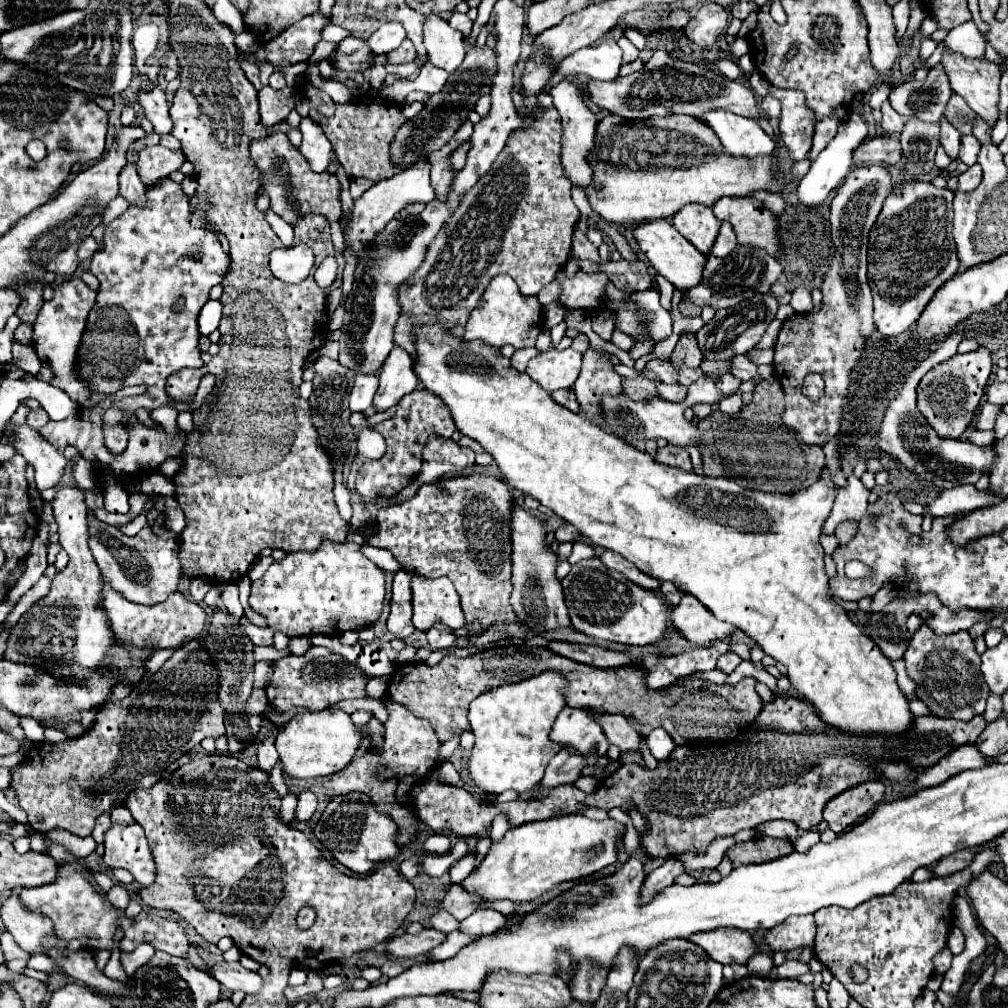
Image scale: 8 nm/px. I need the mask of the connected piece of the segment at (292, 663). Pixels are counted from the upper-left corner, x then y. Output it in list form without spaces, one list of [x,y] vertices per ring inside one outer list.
[[[312,646],[304,656],[280,658],[274,662],[272,682],[266,688],[268,702],[280,714],[286,714],[288,710],[296,706],[306,708],[306,710],[324,710],[342,700],[366,698],[366,684],[370,676],[360,670],[358,674],[352,674],[348,670],[350,668],[342,656],[338,656],[336,652],[330,652],[328,648],[320,648],[320,646]]]

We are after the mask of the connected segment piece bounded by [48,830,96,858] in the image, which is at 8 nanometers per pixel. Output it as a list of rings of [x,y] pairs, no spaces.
[[[52,830],[52,832],[48,832],[48,840],[64,844],[70,852],[74,852],[80,858],[86,858],[86,856],[90,856],[96,850],[96,842],[94,842],[92,836],[80,838],[80,836],[74,836],[74,834],[66,832],[66,830]]]

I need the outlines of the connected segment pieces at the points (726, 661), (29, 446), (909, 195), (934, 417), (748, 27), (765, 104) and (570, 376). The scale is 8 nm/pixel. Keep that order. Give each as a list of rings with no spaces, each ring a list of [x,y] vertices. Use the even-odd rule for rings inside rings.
[[[734,652],[722,654],[716,662],[716,670],[722,670],[724,674],[730,674],[736,666],[738,666],[738,654],[734,654]]]
[[[28,424],[20,426],[12,436],[14,448],[22,454],[36,470],[36,488],[56,488],[62,482],[62,474],[66,468],[66,458],[52,444],[48,444],[36,430]]]
[[[908,180],[900,194],[892,190],[884,200],[880,220],[868,236],[868,282],[874,296],[874,322],[882,336],[906,332],[932,294],[960,270],[952,240],[952,198],[948,188]]]
[[[980,346],[968,354],[954,354],[952,358],[936,364],[918,384],[918,408],[926,416],[928,424],[942,438],[960,438],[962,432],[970,426],[974,412],[984,396],[988,376],[992,372],[990,350]]]
[[[759,9],[756,10],[756,12],[752,12],[746,20],[742,21],[741,28],[738,33],[739,37],[745,38],[752,30],[754,30],[758,23],[758,13]]]
[[[764,96],[760,108],[762,108],[764,114],[768,114],[768,118],[778,118],[780,116],[780,100],[776,100],[774,96]]]
[[[568,348],[568,350],[548,350],[538,354],[528,362],[528,376],[538,382],[544,390],[554,392],[560,388],[574,386],[582,366],[582,354]]]

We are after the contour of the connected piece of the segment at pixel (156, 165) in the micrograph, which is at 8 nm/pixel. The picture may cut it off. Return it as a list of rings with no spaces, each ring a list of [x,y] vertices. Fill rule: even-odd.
[[[152,146],[144,148],[140,152],[138,160],[138,174],[146,188],[152,188],[152,184],[158,184],[160,180],[168,178],[172,172],[176,172],[184,164],[184,154],[180,150],[168,150],[164,146]]]

